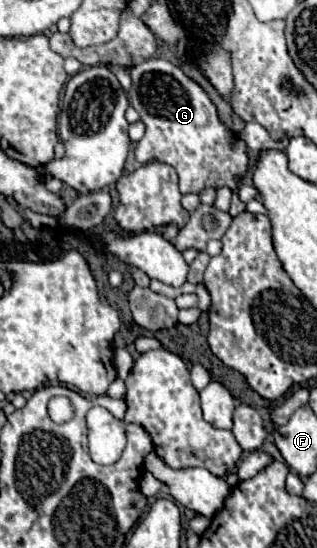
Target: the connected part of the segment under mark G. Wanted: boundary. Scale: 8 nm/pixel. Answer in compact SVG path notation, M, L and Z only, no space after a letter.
M147 59L135 67L131 67L131 91L129 91L131 107L141 115L141 121L145 123L145 135L137 143L135 159L137 163L145 165L153 159L159 163L171 165L179 175L179 191L181 193L201 193L205 187L231 187L235 191L235 175L243 175L247 171L247 153L245 145L241 141L241 147L237 139L227 131L227 127L219 121L215 105L209 101L207 93L193 83L185 73L169 63L167 59Z

